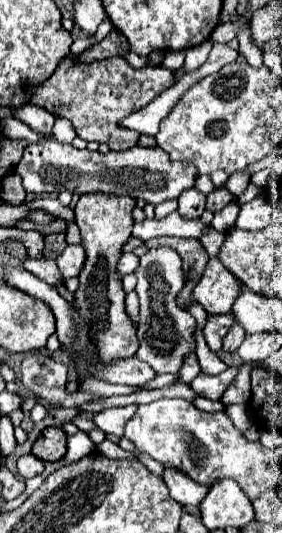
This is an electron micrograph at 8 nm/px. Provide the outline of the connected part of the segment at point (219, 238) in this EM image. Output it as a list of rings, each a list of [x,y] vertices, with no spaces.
[[[205,227],[205,231],[203,231],[203,235],[201,235],[199,241],[203,243],[205,251],[213,257],[213,255],[217,255],[217,251],[219,251],[219,247],[223,243],[223,233],[215,231],[213,227]]]

